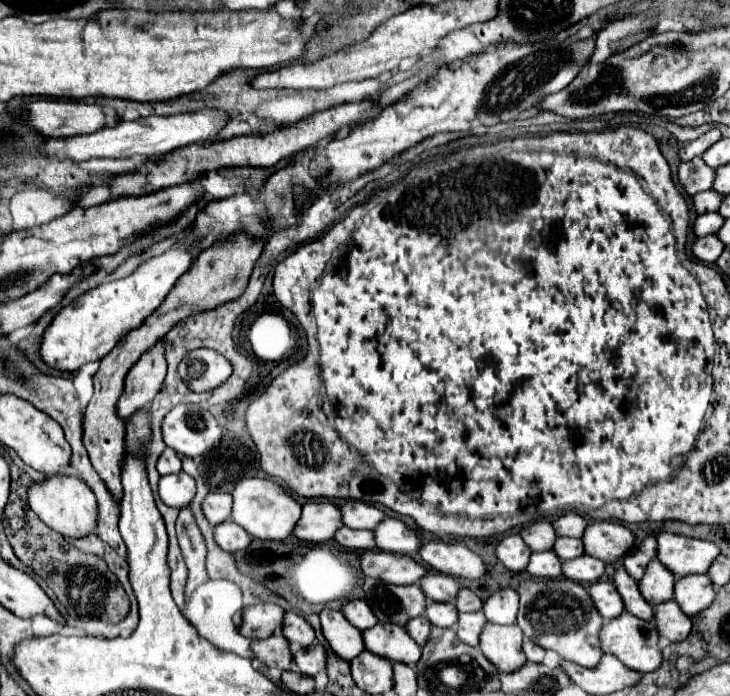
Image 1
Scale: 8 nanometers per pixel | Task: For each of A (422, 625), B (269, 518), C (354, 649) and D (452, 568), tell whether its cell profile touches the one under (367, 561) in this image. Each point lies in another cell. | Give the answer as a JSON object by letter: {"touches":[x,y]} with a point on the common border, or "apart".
{"A":"apart","B":"apart","C":"apart","D":{"touches":[423,563]}}

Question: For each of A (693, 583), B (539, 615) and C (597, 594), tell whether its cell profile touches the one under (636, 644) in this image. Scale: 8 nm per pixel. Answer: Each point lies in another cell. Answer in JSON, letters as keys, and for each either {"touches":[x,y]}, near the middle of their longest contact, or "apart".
{"A":"apart","B":{"touches":[597,638]},"C":{"touches":[615,615]}}

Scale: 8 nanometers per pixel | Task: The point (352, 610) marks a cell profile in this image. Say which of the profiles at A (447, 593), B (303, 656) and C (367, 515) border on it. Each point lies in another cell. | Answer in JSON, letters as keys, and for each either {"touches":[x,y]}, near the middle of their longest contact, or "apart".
{"A":"apart","B":"apart","C":"apart"}

